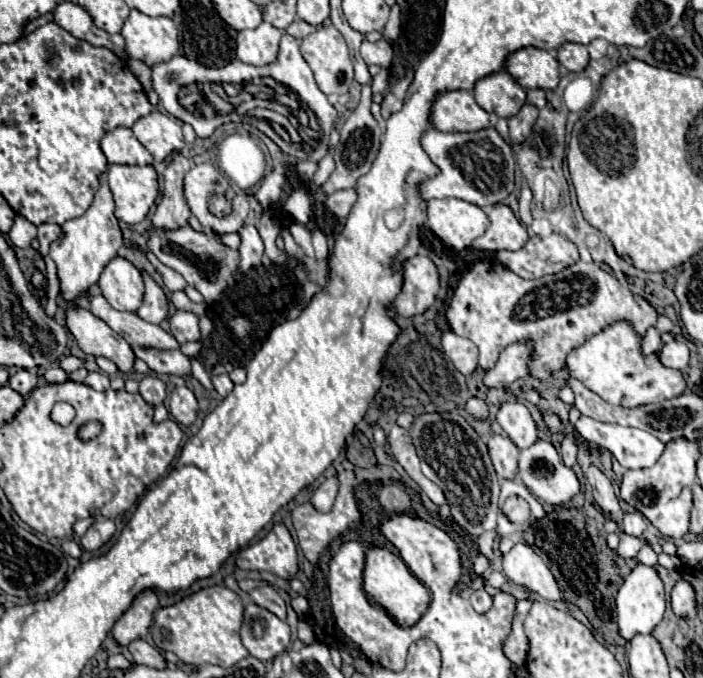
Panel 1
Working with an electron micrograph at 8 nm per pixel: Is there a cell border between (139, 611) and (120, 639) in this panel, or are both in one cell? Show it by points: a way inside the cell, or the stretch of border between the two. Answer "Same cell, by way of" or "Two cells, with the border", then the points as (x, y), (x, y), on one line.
Same cell, by way of (138, 626)

